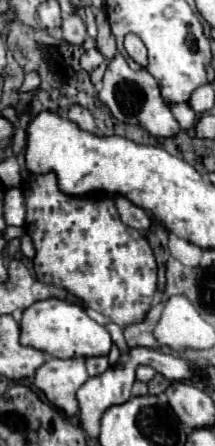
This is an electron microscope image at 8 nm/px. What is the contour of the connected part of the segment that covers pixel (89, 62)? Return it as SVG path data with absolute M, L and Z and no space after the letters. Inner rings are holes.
M96 47L86 49L86 51L84 51L84 55L82 55L82 59L80 59L82 69L86 69L88 73L90 73L90 71L94 71L102 61L104 61L104 57L102 57L102 53L100 53Z

